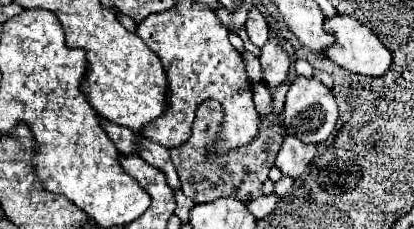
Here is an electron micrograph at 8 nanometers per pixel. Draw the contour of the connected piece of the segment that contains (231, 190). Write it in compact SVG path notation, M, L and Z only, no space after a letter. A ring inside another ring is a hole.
M214 100L202 102L196 112L190 140L186 144L170 150L172 164L174 164L180 184L182 184L182 192L196 204L214 202L216 198L222 198L222 196L232 196L232 198L238 198L240 202L250 202L250 200L262 196L260 188L262 188L264 180L268 178L268 172L274 166L276 154L284 140L284 134L282 134L284 126L282 126L280 118L276 114L270 114L270 118L262 120L262 130L250 146L232 150L224 156L214 156L208 152L208 148L218 138L222 116L224 116L222 106L218 102L214 102Z

